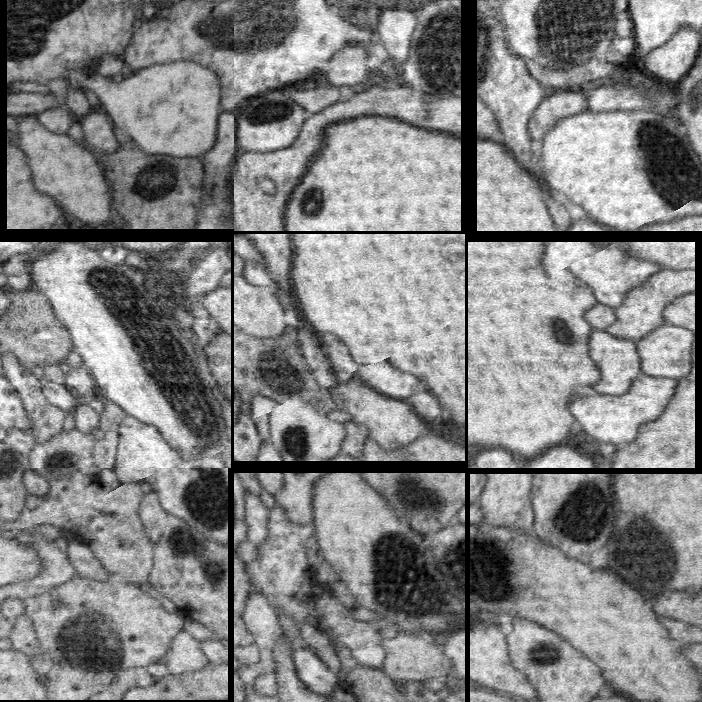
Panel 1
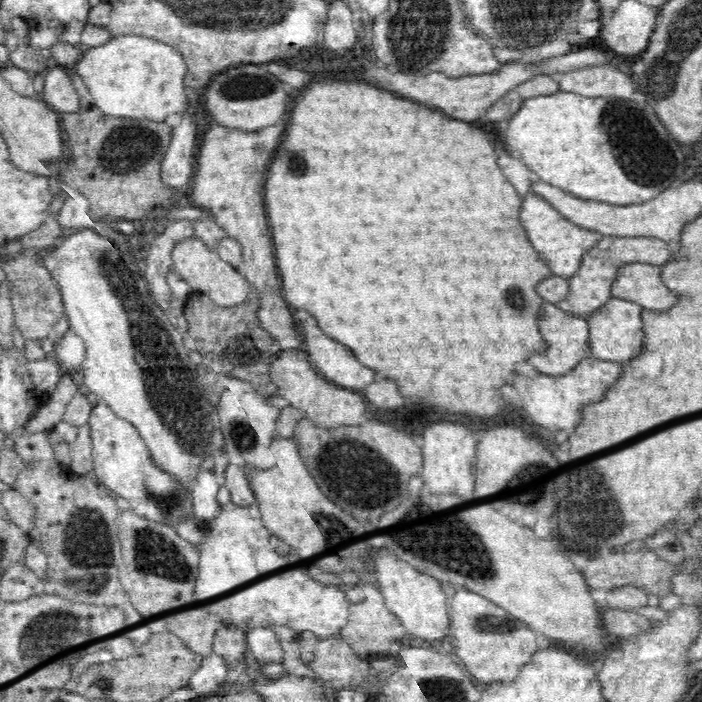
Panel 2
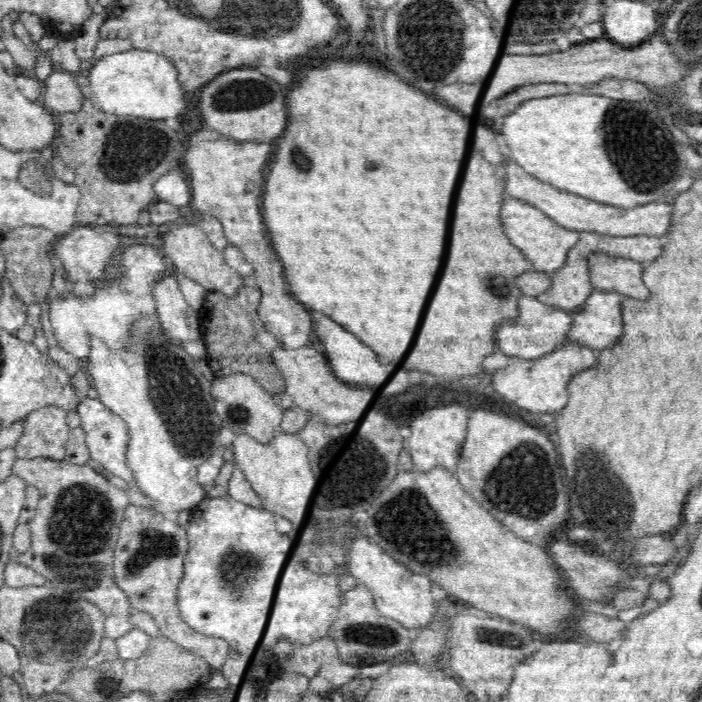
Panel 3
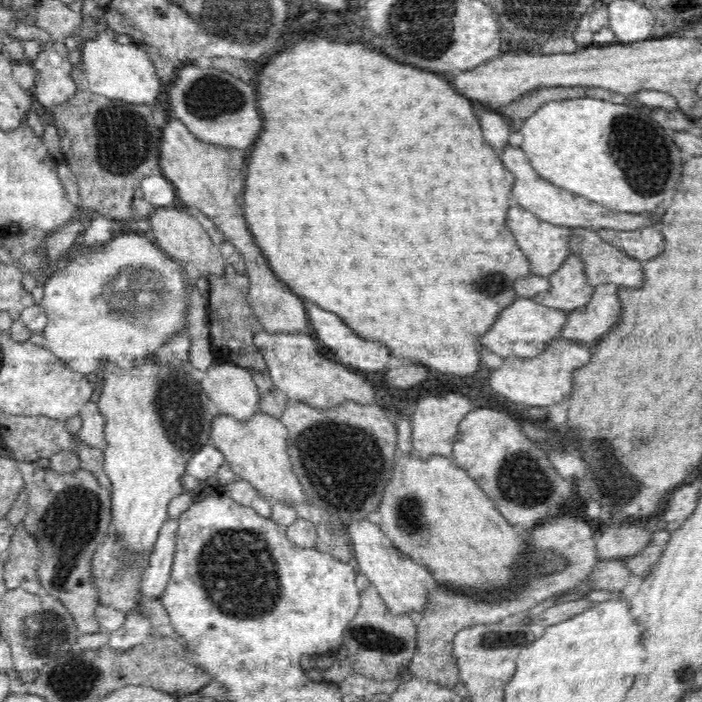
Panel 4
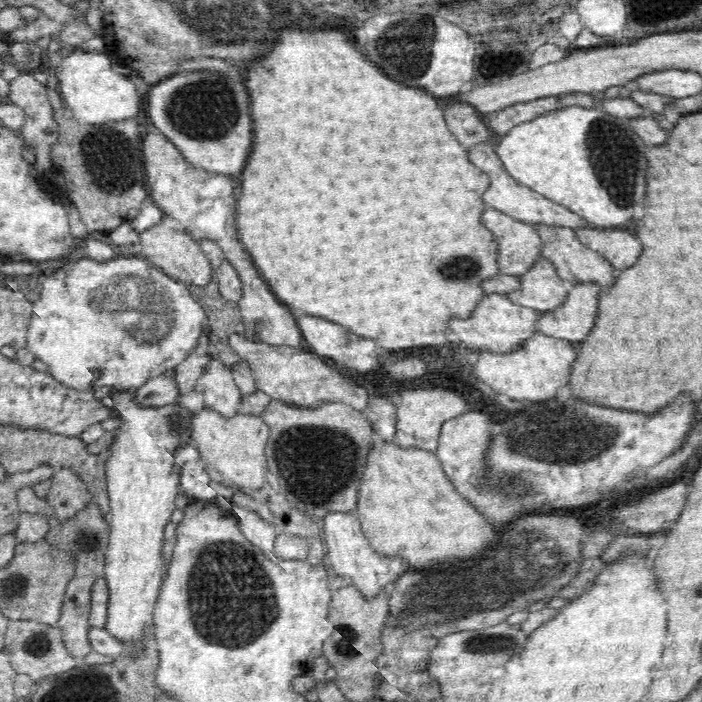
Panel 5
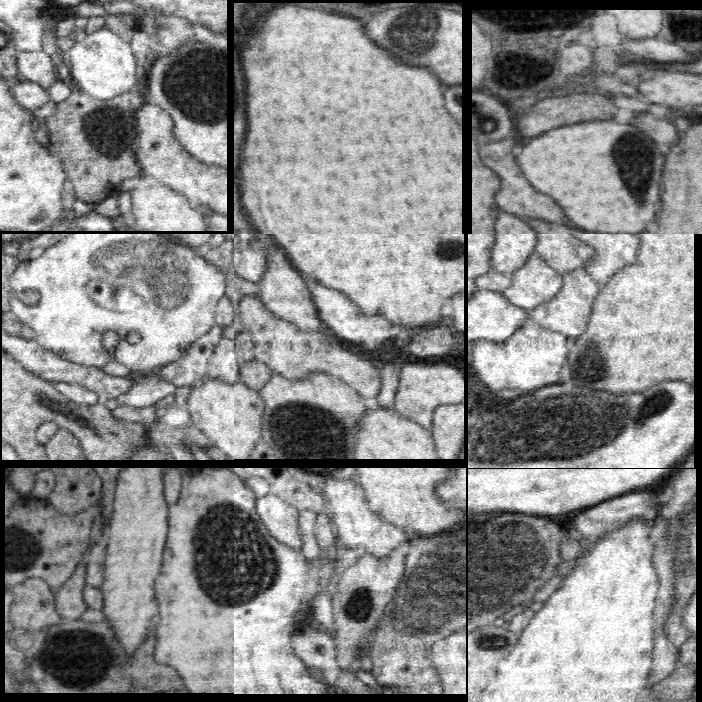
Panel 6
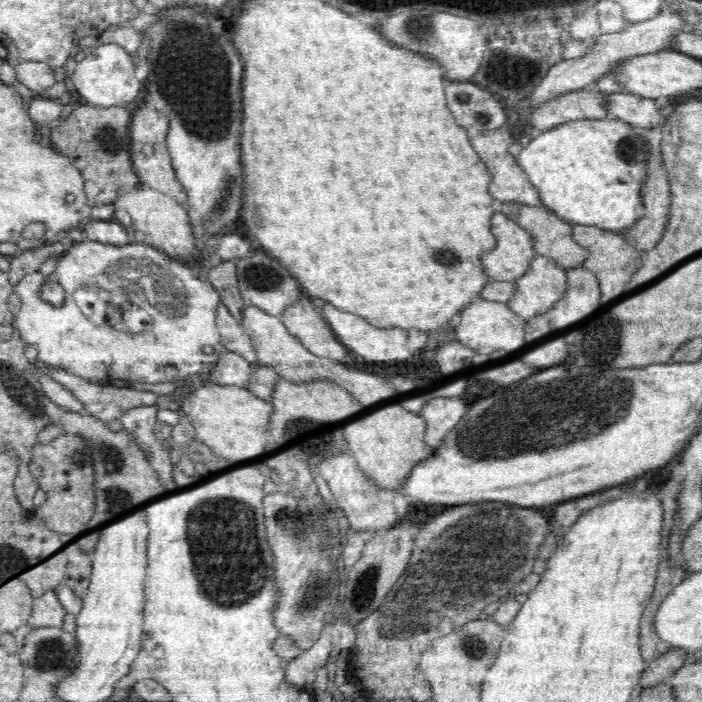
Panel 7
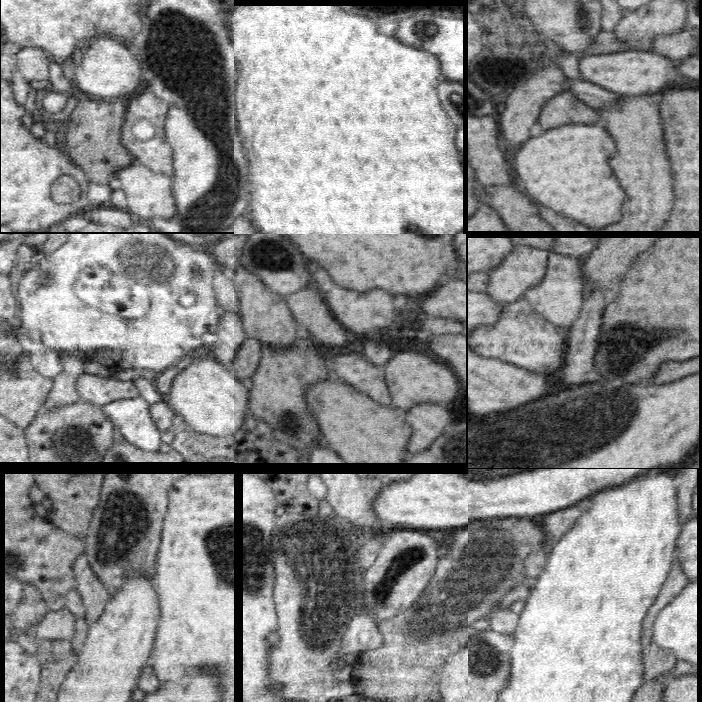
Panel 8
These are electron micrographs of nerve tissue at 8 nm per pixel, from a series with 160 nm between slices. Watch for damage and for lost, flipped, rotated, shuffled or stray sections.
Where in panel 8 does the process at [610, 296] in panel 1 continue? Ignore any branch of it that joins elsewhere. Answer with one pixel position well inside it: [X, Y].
[482, 246]

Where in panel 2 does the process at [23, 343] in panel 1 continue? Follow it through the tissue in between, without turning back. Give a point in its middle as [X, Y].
[37, 299]

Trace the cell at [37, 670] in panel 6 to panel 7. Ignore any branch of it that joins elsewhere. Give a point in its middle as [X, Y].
[48, 655]

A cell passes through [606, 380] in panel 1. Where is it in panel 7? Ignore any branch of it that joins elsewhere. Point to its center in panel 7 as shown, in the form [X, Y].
[488, 327]

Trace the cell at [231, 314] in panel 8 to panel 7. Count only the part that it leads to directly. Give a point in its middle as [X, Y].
[233, 371]

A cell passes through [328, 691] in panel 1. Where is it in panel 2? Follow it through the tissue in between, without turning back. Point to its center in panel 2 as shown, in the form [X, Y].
[263, 645]

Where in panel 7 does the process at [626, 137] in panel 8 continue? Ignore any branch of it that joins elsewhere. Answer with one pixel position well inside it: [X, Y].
[646, 233]

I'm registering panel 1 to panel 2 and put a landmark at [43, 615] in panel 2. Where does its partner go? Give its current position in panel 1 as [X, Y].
[78, 606]

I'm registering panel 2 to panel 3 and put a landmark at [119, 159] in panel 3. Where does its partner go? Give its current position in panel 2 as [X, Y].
[112, 154]

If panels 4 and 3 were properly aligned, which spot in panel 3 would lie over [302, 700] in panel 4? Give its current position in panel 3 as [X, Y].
[283, 692]

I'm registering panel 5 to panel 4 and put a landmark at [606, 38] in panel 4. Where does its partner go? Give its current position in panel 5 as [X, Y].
[579, 39]

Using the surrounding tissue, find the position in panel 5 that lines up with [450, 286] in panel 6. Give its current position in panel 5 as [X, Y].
[435, 296]

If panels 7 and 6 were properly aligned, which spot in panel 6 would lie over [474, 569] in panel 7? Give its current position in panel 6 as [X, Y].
[475, 581]

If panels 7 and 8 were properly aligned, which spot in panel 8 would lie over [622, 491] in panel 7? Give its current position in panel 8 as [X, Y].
[630, 499]

